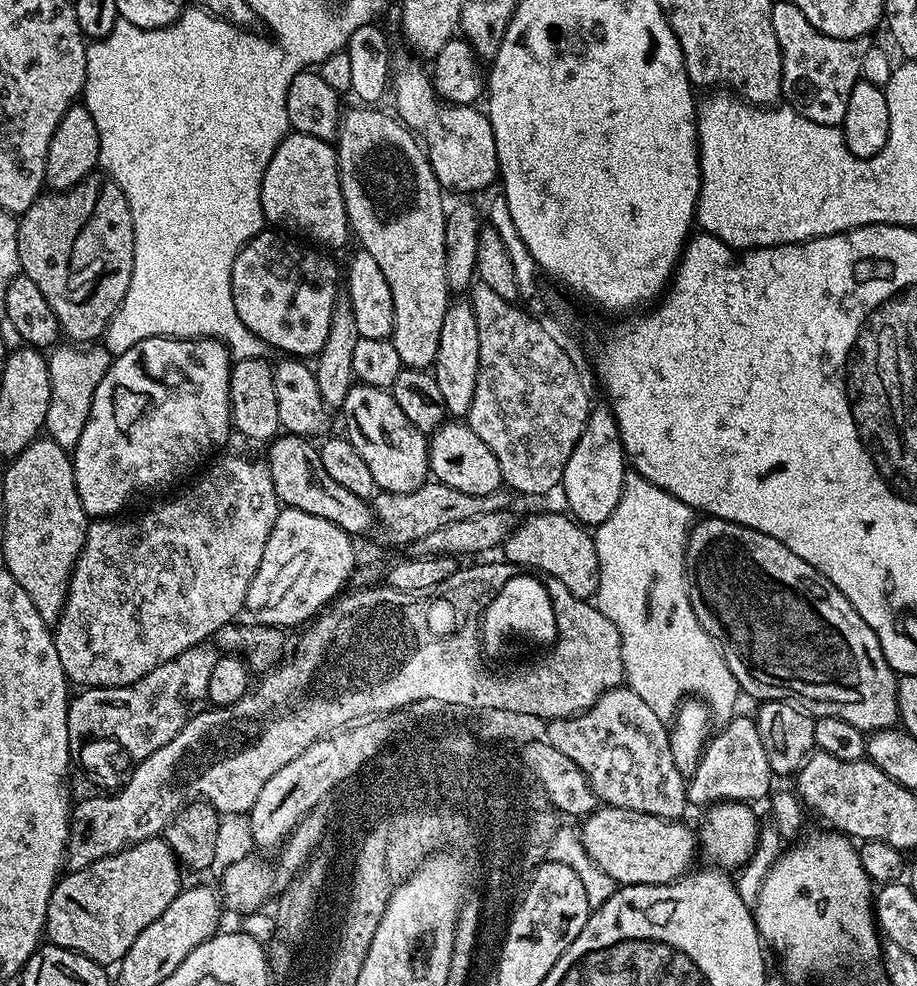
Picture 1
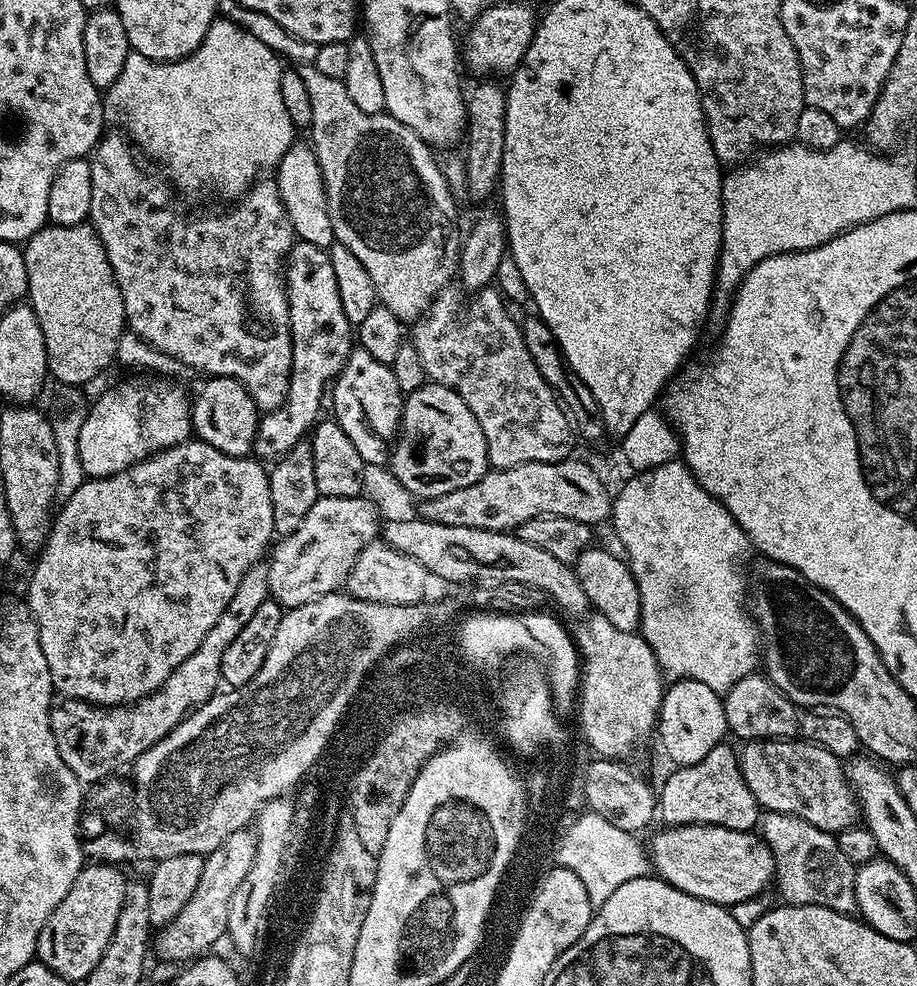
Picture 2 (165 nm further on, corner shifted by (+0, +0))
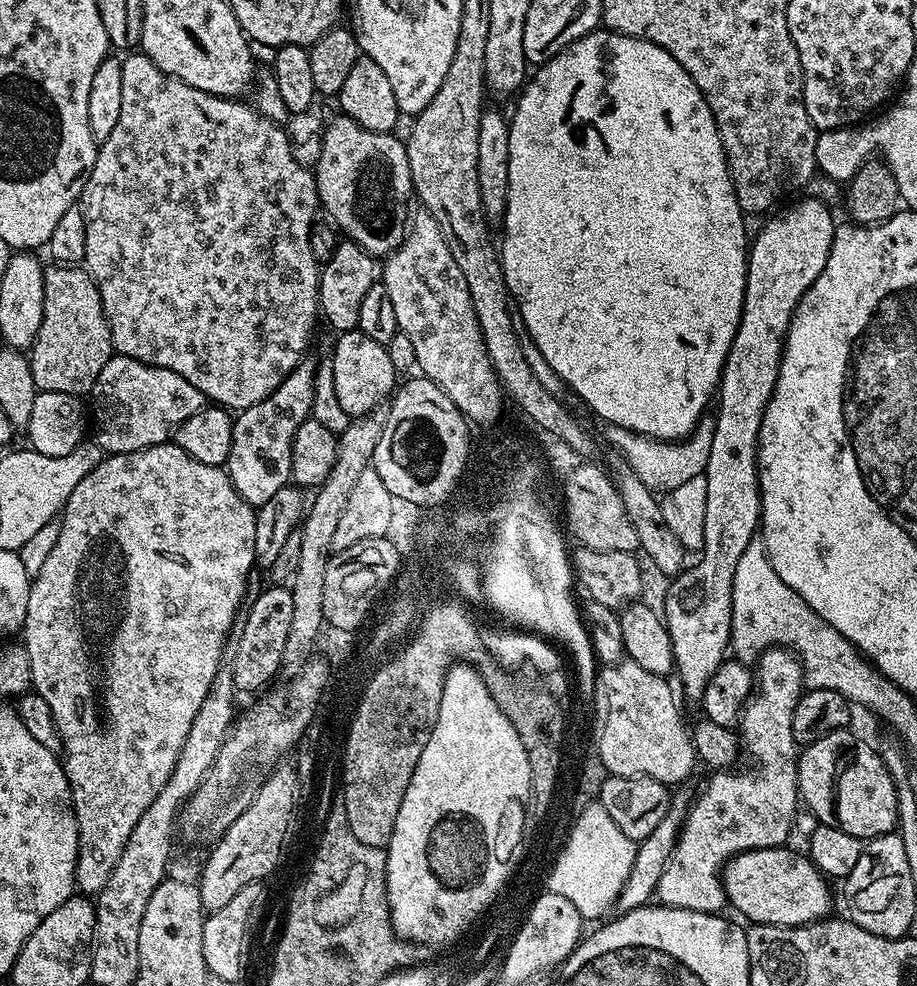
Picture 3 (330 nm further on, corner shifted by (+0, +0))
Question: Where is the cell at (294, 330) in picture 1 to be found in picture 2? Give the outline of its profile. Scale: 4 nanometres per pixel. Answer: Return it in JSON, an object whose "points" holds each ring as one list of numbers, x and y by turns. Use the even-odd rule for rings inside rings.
{"points":[[297,239,288,251,287,260,284,261,284,289,288,292,288,313,292,331,292,373,288,379,288,393,284,404,272,412,263,413,260,418,252,452,264,462,272,462,285,456,311,433,322,416,320,403,323,400,325,403,330,385,346,366,346,358,354,347,354,325,342,311,342,298,338,298,338,281,334,278,334,262,325,249]]}

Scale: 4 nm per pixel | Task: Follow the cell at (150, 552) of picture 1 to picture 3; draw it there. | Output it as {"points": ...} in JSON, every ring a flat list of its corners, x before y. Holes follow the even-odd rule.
{"points":[[174,442,155,444,133,452,105,455,100,464,94,466,94,470,90,470,90,474,86,474,86,478,78,482,78,486,74,486,70,498,62,506,58,542,47,555,42,570,38,570,38,574,32,577,30,602,22,629,22,643,28,655,31,691,37,692,46,700,46,706,50,708,54,726,60,735,62,763,72,791,72,809,78,826,75,887,81,893,97,894,106,886,131,831,137,826,147,807,154,802,155,796,162,790,162,786,165,786,175,768,180,747,186,740,192,719,195,718,196,711,203,702,212,679,215,678,216,669,221,663,224,639,232,628,232,619,240,608,240,599,244,596,248,575,256,564,256,513,257,509,246,503,242,494,238,494,238,490,234,490,234,482,230,482,227,471,221,465,198,462,198,458,190,458,190,454,186,454,186,450,182,450]]}

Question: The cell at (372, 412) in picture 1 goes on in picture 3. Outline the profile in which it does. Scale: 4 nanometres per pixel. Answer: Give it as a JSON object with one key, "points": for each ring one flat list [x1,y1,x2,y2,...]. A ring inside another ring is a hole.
{"points":[[359,330,341,332,335,339,336,349,332,352,332,392,336,395,336,404,345,412,345,417,365,416,374,406,387,401,397,387,398,373,396,367,394,362,390,362,390,354,387,347,374,342,374,338,366,338,366,334,362,334]]}

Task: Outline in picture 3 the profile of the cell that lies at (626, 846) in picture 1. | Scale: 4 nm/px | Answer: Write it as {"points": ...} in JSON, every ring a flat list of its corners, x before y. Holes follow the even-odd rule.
{"points":[[781,846,778,848,759,848,758,850,750,850,749,852,738,854,733,860,729,860,728,863,724,865,722,875,724,877,724,892,728,896,728,904,731,905,731,907,736,907,737,910,748,919,748,922,751,922,752,924,777,924,778,926,793,928,794,926,802,926,803,924,813,924,816,920,825,919,825,917,831,913,828,911,832,908,832,892,828,889,829,881,826,879,824,873,817,870,815,864,808,859,803,851,791,852,790,849,791,847]]}

